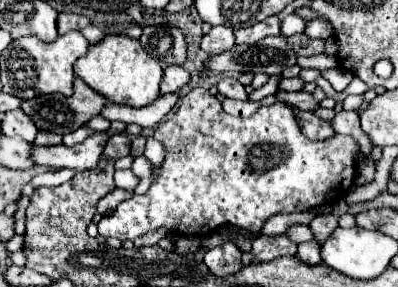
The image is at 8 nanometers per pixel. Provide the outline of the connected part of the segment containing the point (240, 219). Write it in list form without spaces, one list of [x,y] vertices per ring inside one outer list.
[[[194,88],[182,98],[180,108],[156,128],[154,138],[166,148],[166,158],[160,164],[156,180],[146,194],[134,194],[120,202],[114,212],[102,216],[98,222],[100,236],[136,240],[156,228],[166,228],[176,236],[208,236],[228,224],[258,234],[266,220],[274,214],[304,212],[343,199],[356,174],[356,140],[340,134],[326,142],[308,140],[300,132],[292,110],[284,102],[262,104],[250,118],[236,118],[226,114],[220,100],[208,90]]]

